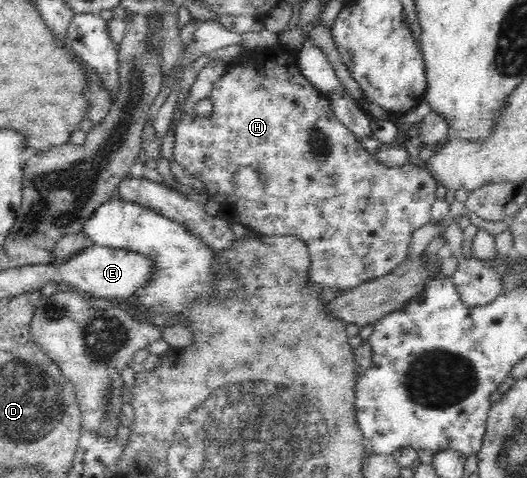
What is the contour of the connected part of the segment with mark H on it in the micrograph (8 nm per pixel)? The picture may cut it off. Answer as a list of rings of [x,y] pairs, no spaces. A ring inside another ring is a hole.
[[[273,44],[271,49],[252,49],[247,53],[247,57],[238,58],[228,66],[223,75],[213,85],[210,91],[209,101],[213,105],[211,115],[197,115],[195,109],[189,109],[182,123],[176,127],[176,140],[174,142],[174,161],[181,164],[188,173],[197,177],[205,186],[206,193],[213,201],[220,205],[219,213],[229,221],[229,223],[240,223],[246,228],[262,236],[283,236],[291,235],[305,242],[308,247],[310,263],[308,265],[309,282],[315,285],[317,289],[339,289],[344,292],[361,283],[377,279],[382,275],[393,271],[401,263],[406,261],[409,255],[409,243],[413,237],[413,232],[431,221],[431,207],[437,201],[438,181],[429,173],[425,167],[419,167],[415,164],[407,164],[399,167],[389,167],[383,162],[377,160],[375,154],[367,152],[363,147],[361,140],[340,121],[334,109],[334,103],[330,97],[315,88],[309,79],[302,73],[302,68],[298,65],[298,55],[300,51],[290,49],[286,45]],[[241,167],[253,167],[259,173],[259,181],[263,184],[261,187],[249,189],[237,183],[233,183],[235,173],[239,173]]]

